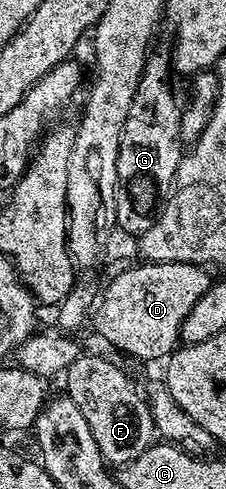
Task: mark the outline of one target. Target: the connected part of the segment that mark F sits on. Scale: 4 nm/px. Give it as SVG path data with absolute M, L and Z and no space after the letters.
M77 355L75 362L66 369L68 388L66 395L82 410L82 418L98 442L104 463L119 466L134 462L154 442L156 427L147 399L136 389L136 384L115 364L104 356Z

